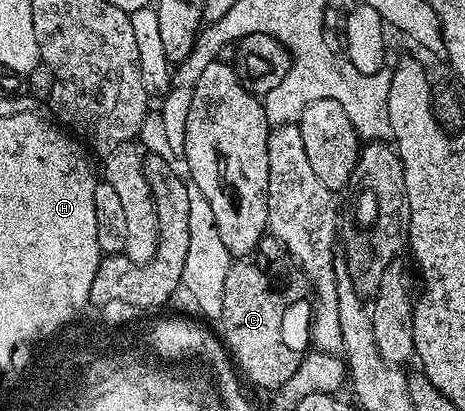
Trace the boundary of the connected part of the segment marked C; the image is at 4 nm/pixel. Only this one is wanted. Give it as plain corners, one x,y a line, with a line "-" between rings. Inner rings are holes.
265,235
255,253
247,259
233,260
226,275
226,291
222,291
218,333
235,368
258,388
278,390
294,371
298,371
305,350
292,345
288,338
288,328
292,325
288,312
307,297
309,300
308,280
276,237

